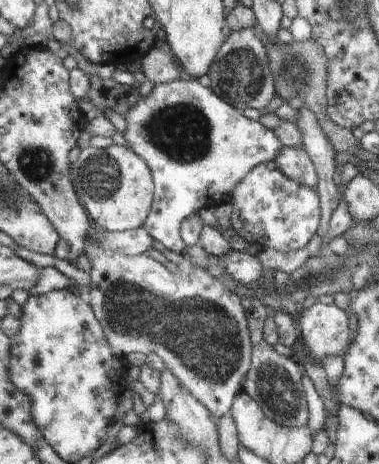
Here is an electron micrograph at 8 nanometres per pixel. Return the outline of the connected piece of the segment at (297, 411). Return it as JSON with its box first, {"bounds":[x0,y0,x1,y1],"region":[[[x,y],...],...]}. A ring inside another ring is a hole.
{"bounds":[242,340,309,427],"region":[[[264,340],[253,347],[251,368],[242,383],[242,392],[248,394],[263,411],[263,414],[281,427],[305,427],[309,420],[307,399],[302,386],[303,368],[291,358],[273,351],[273,346]]]}

